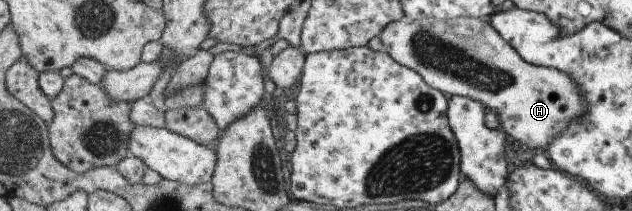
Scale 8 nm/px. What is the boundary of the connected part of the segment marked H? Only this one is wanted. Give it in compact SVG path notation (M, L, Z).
M401 16L388 23L378 33L382 49L403 67L412 69L427 85L438 89L443 95L461 95L483 103L496 110L500 127L508 137L528 148L547 149L551 140L565 131L574 120L587 112L587 102L582 89L565 72L524 62L517 52L481 18L458 17L435 20L419 17L417 20Z

